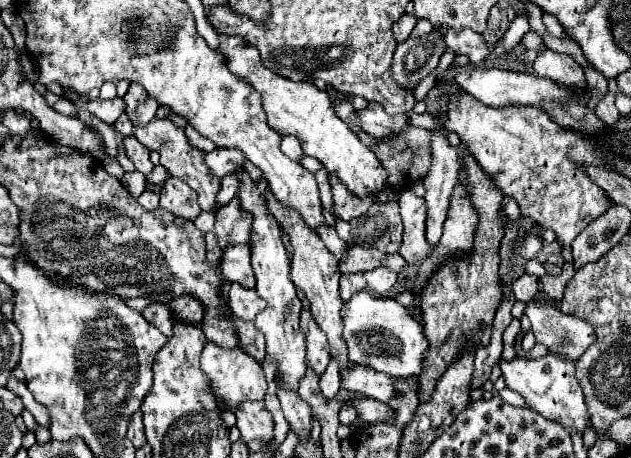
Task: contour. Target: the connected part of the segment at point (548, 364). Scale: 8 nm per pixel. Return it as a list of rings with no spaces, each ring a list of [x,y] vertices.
[[[545,354],[543,358],[537,360],[527,360],[527,358],[515,358],[509,362],[503,360],[501,370],[507,388],[519,392],[525,398],[527,406],[539,412],[543,418],[553,420],[567,430],[575,430],[579,436],[583,436],[585,428],[589,428],[589,412],[583,400],[583,390],[575,378],[573,362],[567,362],[553,354]]]

